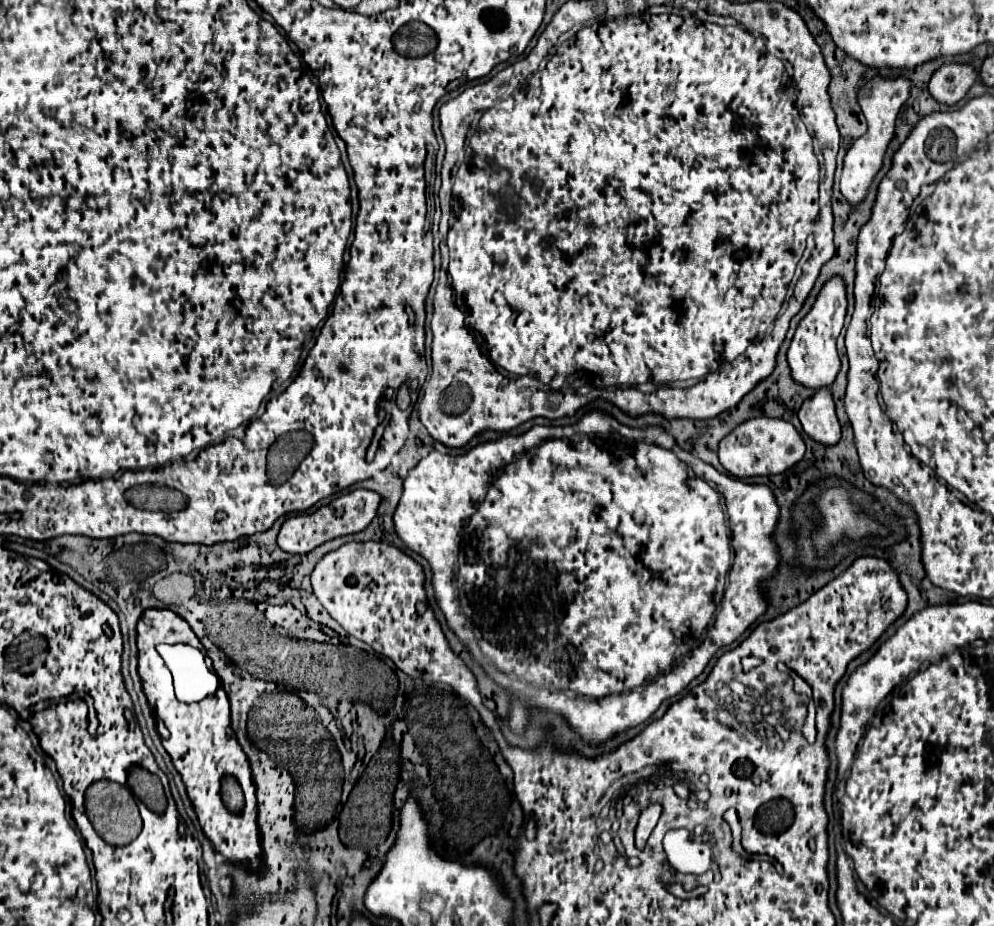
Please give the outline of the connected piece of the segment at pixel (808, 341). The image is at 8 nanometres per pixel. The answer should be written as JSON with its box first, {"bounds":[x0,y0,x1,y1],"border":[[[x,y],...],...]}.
{"bounds":[788,275,848,389],"border":[[[834,275],[822,285],[812,309],[800,321],[796,335],[792,339],[792,345],[788,349],[788,363],[792,369],[792,377],[800,385],[820,389],[820,387],[834,383],[834,379],[840,371],[840,357],[836,351],[836,339],[844,327],[846,307],[848,307],[846,283],[844,283],[842,275]]]}

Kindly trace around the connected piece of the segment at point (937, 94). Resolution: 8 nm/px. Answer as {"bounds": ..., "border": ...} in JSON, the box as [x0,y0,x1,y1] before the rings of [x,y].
{"bounds":[928,63,976,105],"border":[[[946,63],[932,73],[928,91],[936,101],[954,105],[966,95],[976,77],[976,71],[966,63]]]}

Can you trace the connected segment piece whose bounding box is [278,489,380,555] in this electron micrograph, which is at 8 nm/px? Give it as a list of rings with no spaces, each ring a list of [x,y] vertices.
[[[354,489],[348,495],[336,497],[330,503],[322,505],[320,509],[306,513],[306,515],[296,515],[284,521],[280,533],[278,533],[278,545],[282,551],[292,553],[292,555],[306,555],[312,549],[316,549],[318,545],[334,539],[334,537],[342,537],[342,535],[352,535],[358,533],[362,529],[366,529],[370,525],[370,521],[376,515],[380,497],[374,491],[368,489]]]

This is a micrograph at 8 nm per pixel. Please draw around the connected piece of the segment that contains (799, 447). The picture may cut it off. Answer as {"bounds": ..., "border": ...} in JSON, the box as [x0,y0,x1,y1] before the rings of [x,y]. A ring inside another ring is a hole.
{"bounds":[718,417,804,477],"border":[[[754,417],[740,423],[718,445],[718,457],[722,467],[734,477],[754,475],[778,475],[804,457],[804,441],[796,427],[780,417]]]}

